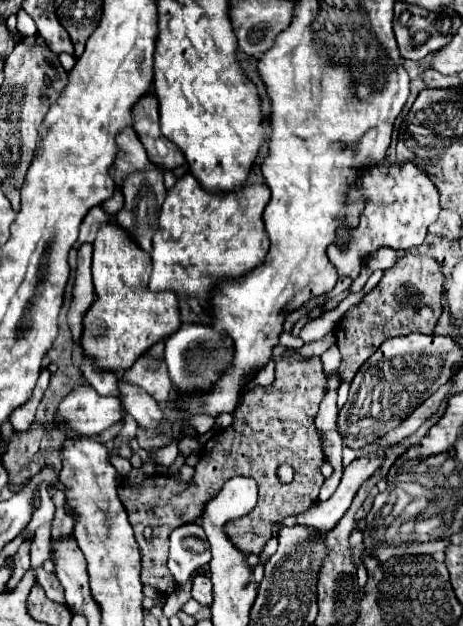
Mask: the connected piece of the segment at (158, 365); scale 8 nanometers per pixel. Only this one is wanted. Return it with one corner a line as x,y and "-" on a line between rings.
163,341
155,343
147,353
143,353
139,361
125,371
123,381
145,389
157,403
165,403
173,385
163,361

